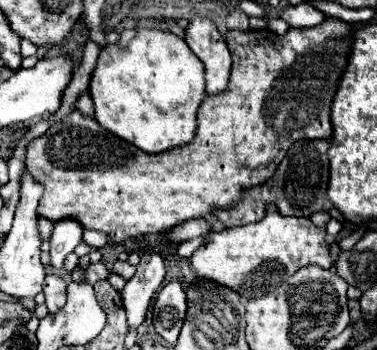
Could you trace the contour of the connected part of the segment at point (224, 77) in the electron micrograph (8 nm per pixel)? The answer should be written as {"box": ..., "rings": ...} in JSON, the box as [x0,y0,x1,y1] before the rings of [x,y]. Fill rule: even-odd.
{"box":[184,17,230,95],"rings":[[[192,17],[184,39],[206,67],[206,93],[216,95],[224,91],[230,77],[230,51],[214,21],[206,17]]]}

